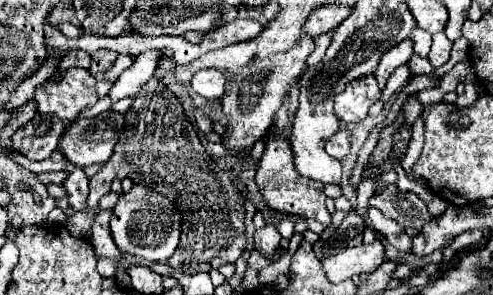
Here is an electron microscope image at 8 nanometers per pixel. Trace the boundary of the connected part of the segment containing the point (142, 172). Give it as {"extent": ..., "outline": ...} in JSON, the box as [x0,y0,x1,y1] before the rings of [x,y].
{"extent":[67,79,245,275],"outline":[[[151,79],[151,83],[147,83],[147,87],[143,87],[135,95],[133,105],[125,113],[125,117],[127,127],[119,137],[119,143],[115,145],[113,157],[95,177],[91,177],[87,209],[71,217],[67,221],[67,229],[71,229],[73,235],[81,237],[89,237],[91,231],[91,245],[95,253],[99,257],[111,259],[115,267],[119,267],[121,251],[113,243],[109,229],[111,211],[99,211],[97,203],[103,195],[109,193],[109,183],[113,179],[129,177],[133,179],[133,183],[153,187],[153,191],[161,191],[161,195],[179,201],[179,211],[183,215],[183,231],[175,255],[167,261],[171,269],[179,269],[183,273],[193,275],[199,271],[211,271],[221,265],[235,263],[245,249],[245,207],[241,191],[229,179],[229,175],[207,155],[195,127],[187,121],[177,97],[161,81]]]}

